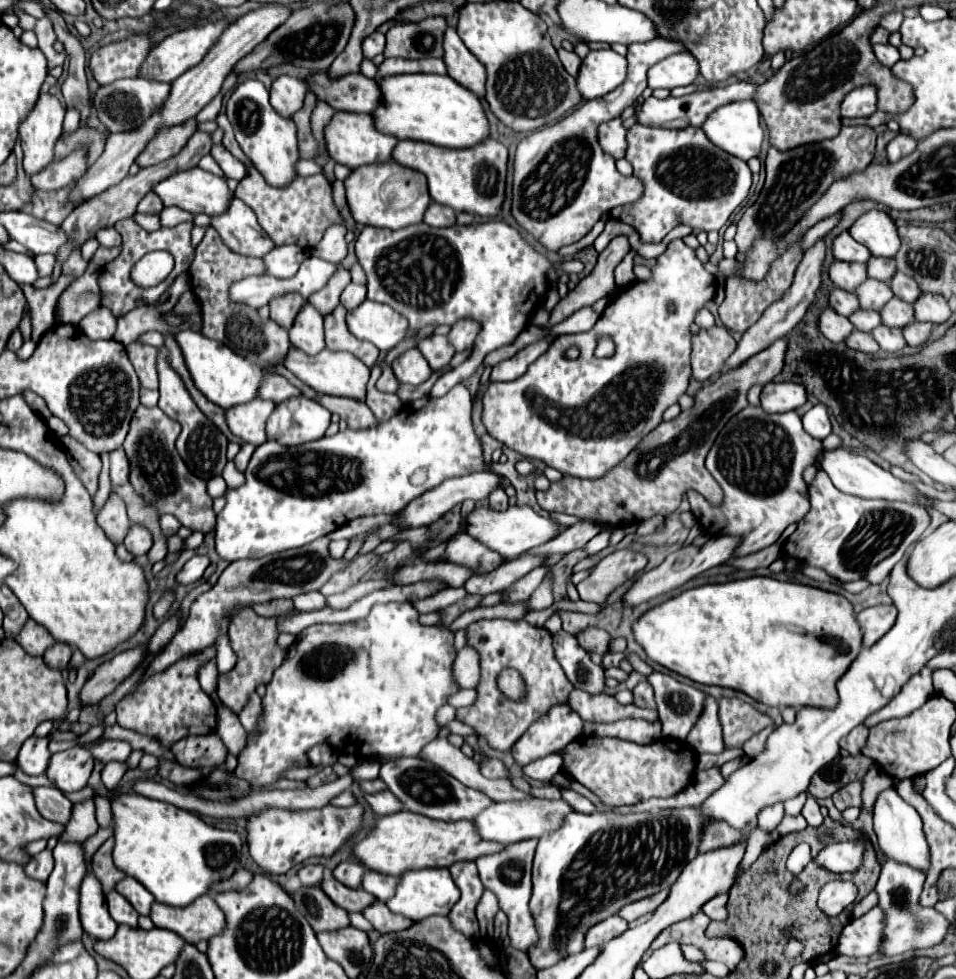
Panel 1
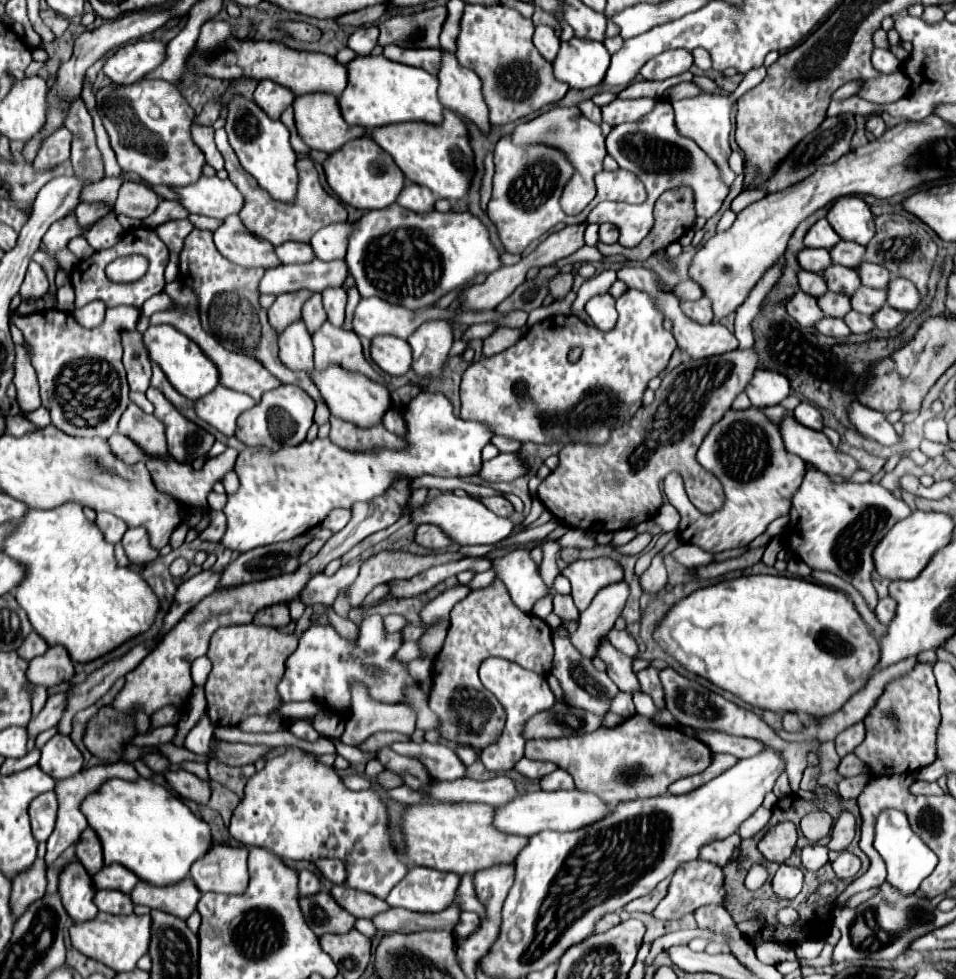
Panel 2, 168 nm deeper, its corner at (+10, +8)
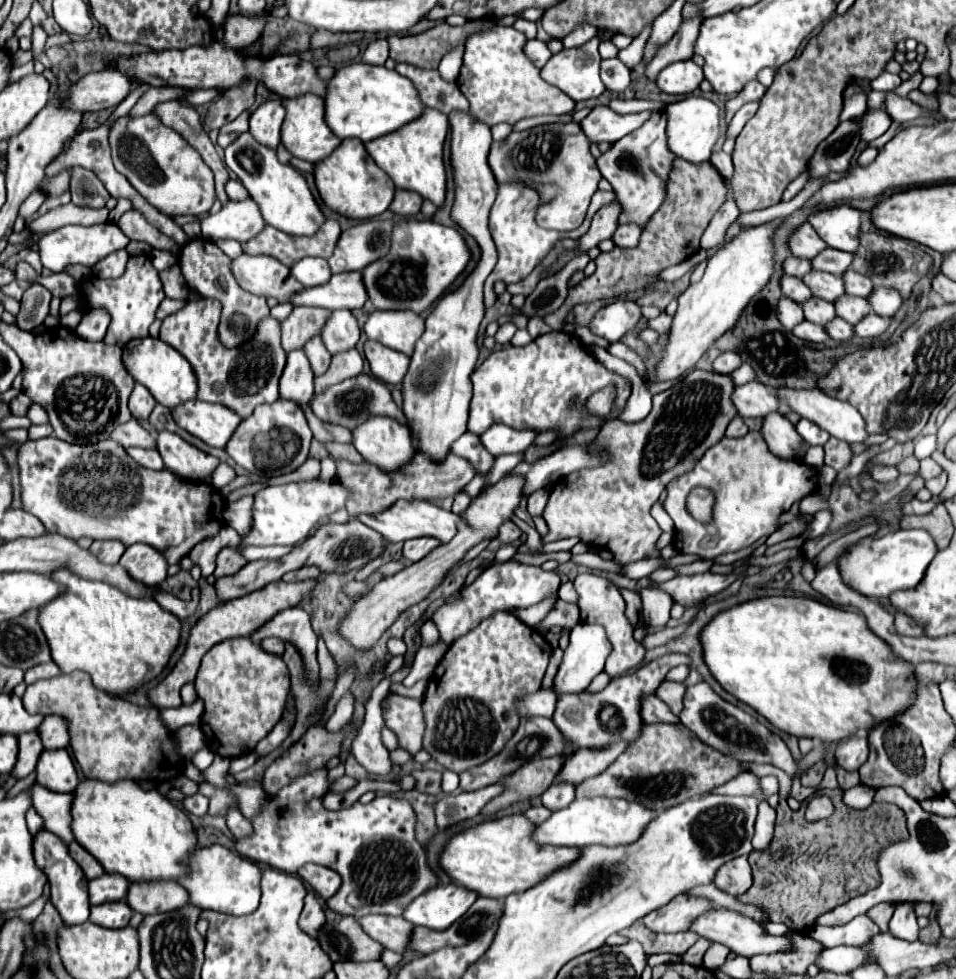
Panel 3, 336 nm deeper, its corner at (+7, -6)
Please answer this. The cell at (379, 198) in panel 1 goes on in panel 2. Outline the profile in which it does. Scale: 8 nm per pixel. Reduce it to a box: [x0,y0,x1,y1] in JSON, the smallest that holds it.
[323,135,405,209]

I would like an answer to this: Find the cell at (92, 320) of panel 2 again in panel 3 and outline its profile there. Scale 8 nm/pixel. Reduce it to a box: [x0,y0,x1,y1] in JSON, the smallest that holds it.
[76,309,110,341]

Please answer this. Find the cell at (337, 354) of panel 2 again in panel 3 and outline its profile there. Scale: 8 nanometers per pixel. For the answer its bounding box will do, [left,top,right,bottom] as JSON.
[312,373,404,429]

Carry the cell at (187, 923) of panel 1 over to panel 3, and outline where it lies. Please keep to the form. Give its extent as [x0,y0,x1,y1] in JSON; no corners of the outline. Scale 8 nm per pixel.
[128,881,190,915]

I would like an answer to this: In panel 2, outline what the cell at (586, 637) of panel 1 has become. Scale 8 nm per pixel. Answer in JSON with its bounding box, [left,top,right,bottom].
[599,639,641,693]

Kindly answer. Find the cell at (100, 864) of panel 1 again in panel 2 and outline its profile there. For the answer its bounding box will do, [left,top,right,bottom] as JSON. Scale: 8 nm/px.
[77,829,103,875]

